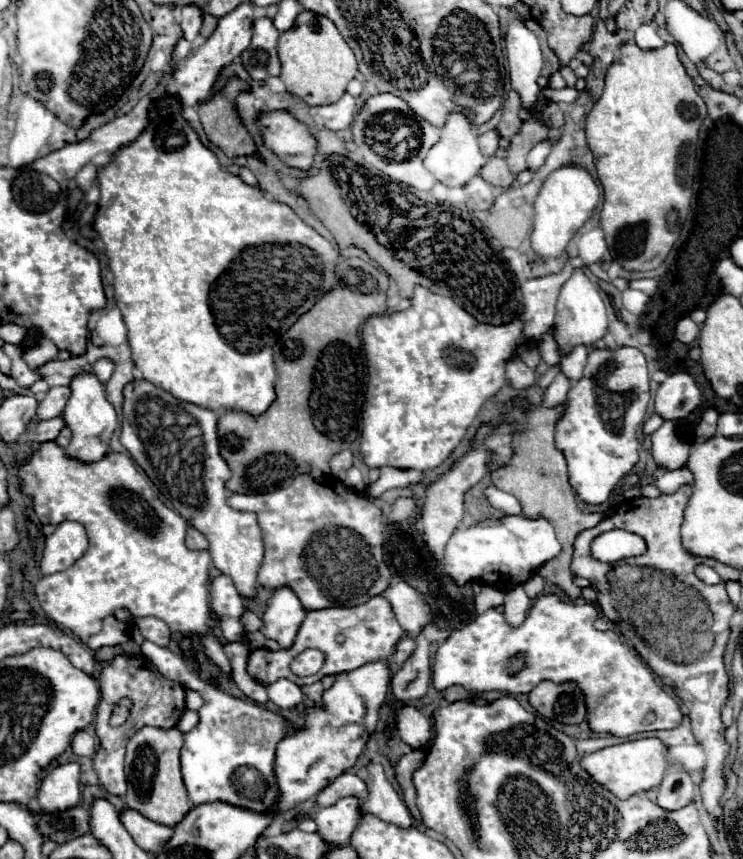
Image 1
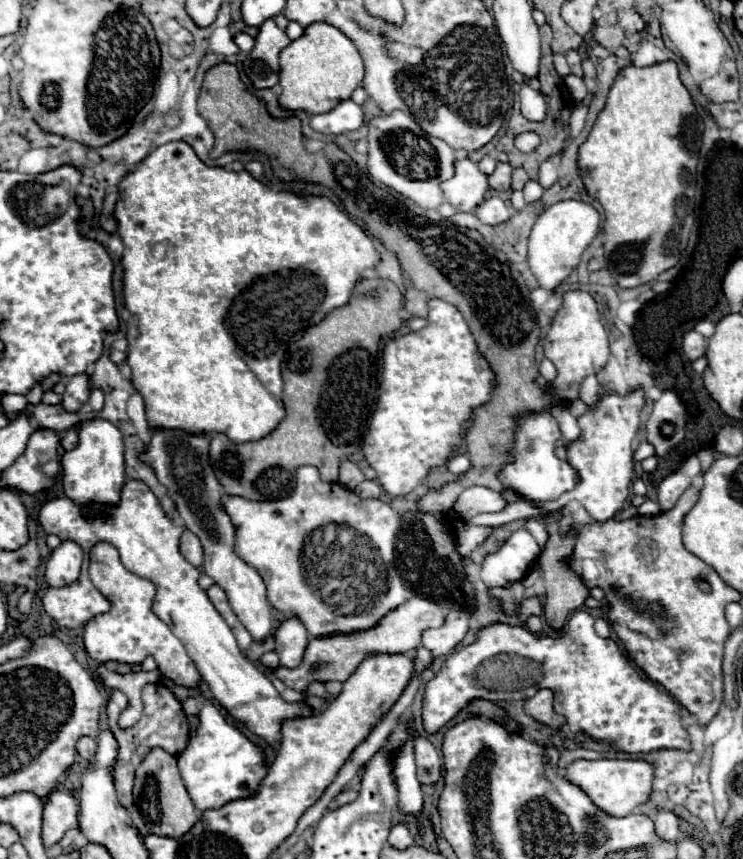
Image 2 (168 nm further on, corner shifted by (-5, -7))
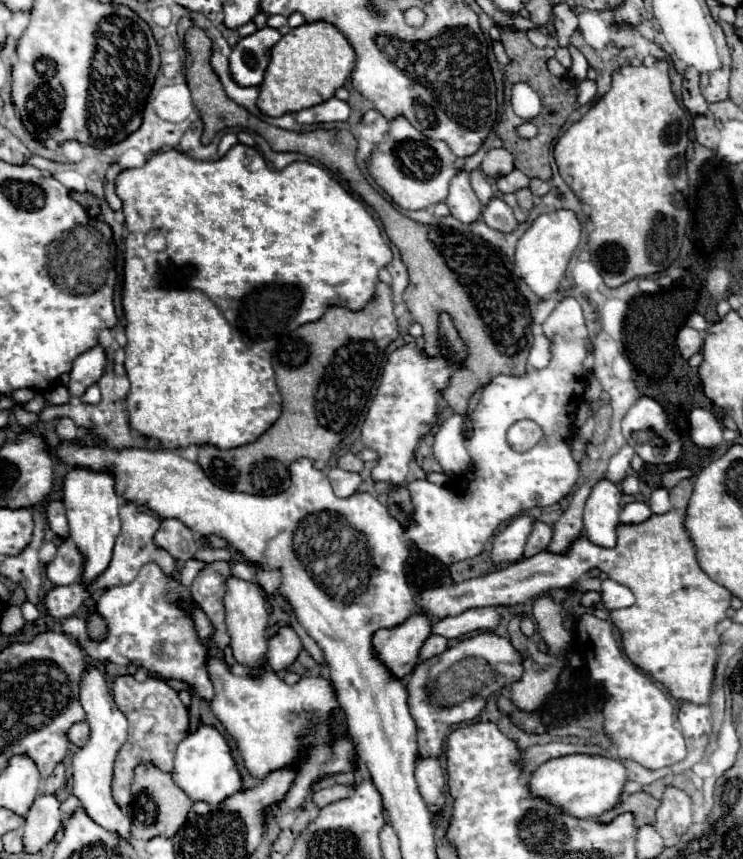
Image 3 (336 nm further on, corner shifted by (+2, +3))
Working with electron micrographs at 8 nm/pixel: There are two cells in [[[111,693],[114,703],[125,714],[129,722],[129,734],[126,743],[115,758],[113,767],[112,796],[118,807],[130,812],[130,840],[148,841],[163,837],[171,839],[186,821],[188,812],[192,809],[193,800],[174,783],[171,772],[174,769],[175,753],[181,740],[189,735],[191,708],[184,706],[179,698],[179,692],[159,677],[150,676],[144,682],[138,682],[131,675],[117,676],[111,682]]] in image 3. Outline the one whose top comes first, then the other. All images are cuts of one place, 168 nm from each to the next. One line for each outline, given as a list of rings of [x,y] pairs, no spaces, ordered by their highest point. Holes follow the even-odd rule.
[[[131,675],[117,676],[111,682],[114,703],[125,714],[129,722],[129,734],[126,743],[115,758],[113,767],[112,796],[118,807],[126,810],[132,803],[131,787],[134,770],[139,764],[148,762],[161,772],[171,773],[174,769],[175,753],[181,740],[189,735],[191,708],[184,706],[179,692],[159,677],[150,676],[144,682],[138,682]]]
[[[148,762],[135,768],[131,784],[132,803],[128,807],[131,819],[130,840],[173,838],[195,804],[193,800],[174,783],[171,773],[161,772]]]

